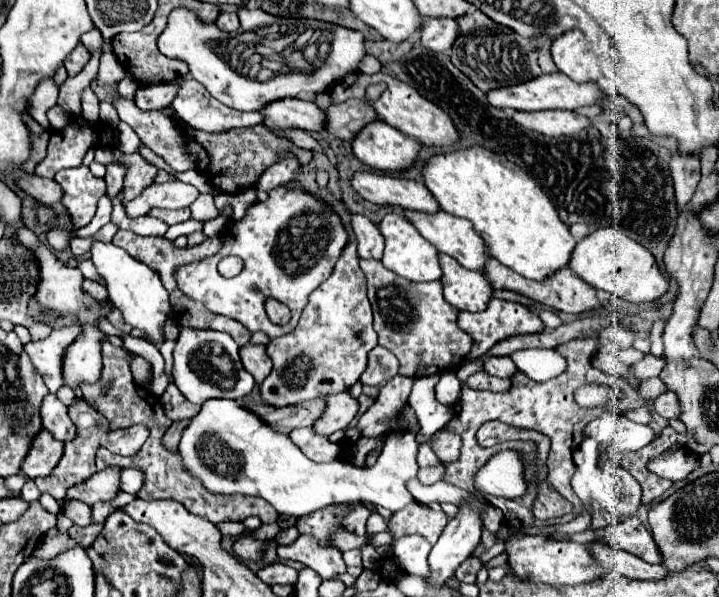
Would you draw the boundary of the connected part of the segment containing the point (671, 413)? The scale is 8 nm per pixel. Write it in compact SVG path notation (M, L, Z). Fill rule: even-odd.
M667 391L655 399L655 411L665 419L679 419L681 417L681 401L677 393Z

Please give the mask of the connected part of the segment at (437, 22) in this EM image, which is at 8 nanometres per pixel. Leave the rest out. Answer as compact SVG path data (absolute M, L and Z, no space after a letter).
M423 17L419 35L423 47L429 47L431 51L447 51L453 45L453 39L457 37L457 21L449 17Z

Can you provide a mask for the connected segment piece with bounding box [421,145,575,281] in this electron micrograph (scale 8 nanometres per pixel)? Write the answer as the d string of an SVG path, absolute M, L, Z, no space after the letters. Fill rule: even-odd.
M481 145L435 153L421 167L421 177L439 207L469 219L489 253L527 279L545 279L569 263L575 239L561 223L553 203L541 187L515 163Z

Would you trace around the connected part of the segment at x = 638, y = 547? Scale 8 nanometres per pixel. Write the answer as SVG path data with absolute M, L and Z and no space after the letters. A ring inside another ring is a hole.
M627 517L625 521L619 521L613 527L605 527L605 529L597 529L597 531L583 531L583 533L575 533L575 535L553 535L553 537L573 539L577 543L591 543L595 539L603 539L603 541L611 543L613 547L625 549L625 551L645 559L647 563L665 565L663 555L661 555L659 547L655 545L651 531L637 517Z

